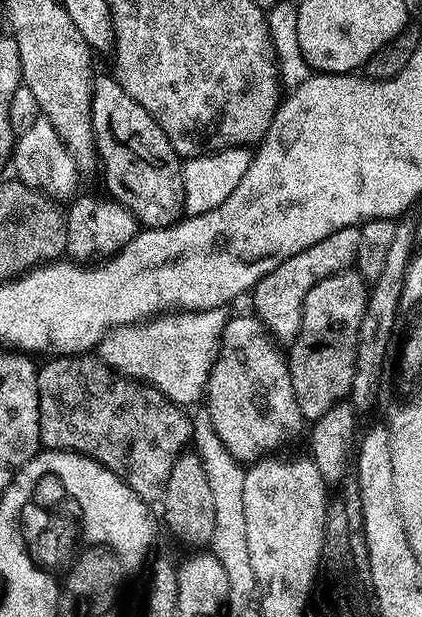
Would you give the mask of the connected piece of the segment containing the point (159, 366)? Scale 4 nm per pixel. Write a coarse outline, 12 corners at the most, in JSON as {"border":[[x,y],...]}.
{"border":[[221,307],[114,326],[96,352],[174,404],[203,399]]}

